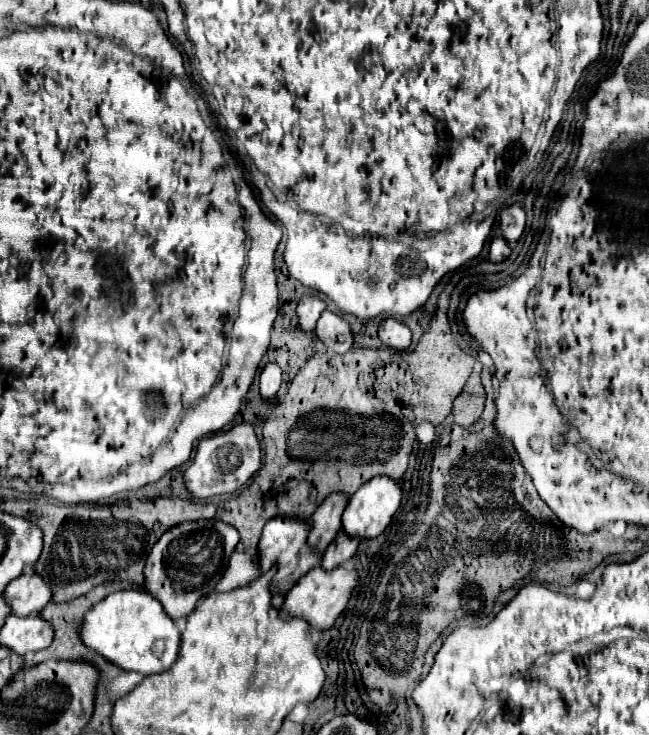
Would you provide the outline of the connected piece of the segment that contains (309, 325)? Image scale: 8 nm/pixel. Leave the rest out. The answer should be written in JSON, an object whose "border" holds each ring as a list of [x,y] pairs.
{"border":[[[304,295],[304,297],[300,299],[300,303],[298,303],[298,309],[296,309],[300,325],[302,325],[304,329],[312,331],[312,329],[316,327],[316,321],[318,321],[320,313],[322,313],[324,309],[326,309],[326,303],[324,303],[320,297],[316,297],[316,295]]]}

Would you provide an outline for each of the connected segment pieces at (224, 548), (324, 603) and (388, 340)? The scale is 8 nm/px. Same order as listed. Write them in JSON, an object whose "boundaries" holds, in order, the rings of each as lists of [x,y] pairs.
{"boundaries":[[[[202,519],[202,521],[186,521],[168,529],[154,549],[148,553],[144,577],[148,591],[166,607],[172,619],[186,617],[194,611],[198,599],[212,593],[218,581],[222,579],[228,559],[238,545],[238,531],[220,519]]],[[[340,565],[334,571],[324,571],[322,567],[314,567],[288,591],[286,601],[282,605],[282,615],[302,617],[310,623],[312,629],[330,629],[336,617],[346,609],[354,589],[358,587],[358,571],[352,565]]],[[[388,317],[388,319],[382,319],[380,321],[380,327],[378,327],[378,339],[386,345],[386,347],[394,347],[394,349],[408,349],[410,343],[412,343],[412,333],[410,329],[394,319],[394,317]]]]}

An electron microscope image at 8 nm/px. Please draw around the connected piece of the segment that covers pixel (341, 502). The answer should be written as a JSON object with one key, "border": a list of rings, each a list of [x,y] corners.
{"border":[[[336,491],[328,495],[322,505],[314,511],[312,519],[312,531],[310,531],[310,543],[316,545],[320,551],[332,543],[332,539],[342,529],[342,511],[348,505],[348,495],[342,491]]]}

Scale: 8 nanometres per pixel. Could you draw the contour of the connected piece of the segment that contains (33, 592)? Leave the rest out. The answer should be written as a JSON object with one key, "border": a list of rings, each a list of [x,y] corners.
{"border":[[[22,573],[4,589],[4,597],[12,605],[12,613],[30,615],[44,609],[52,599],[52,589],[38,573]]]}

